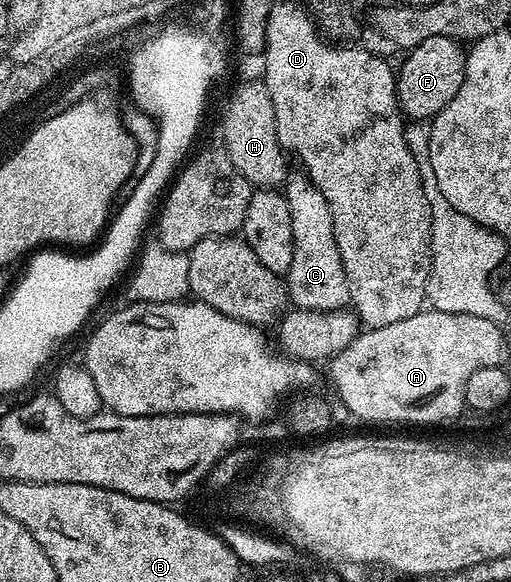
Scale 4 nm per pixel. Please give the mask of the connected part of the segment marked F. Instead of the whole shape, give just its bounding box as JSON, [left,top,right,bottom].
[395,36,467,120]

